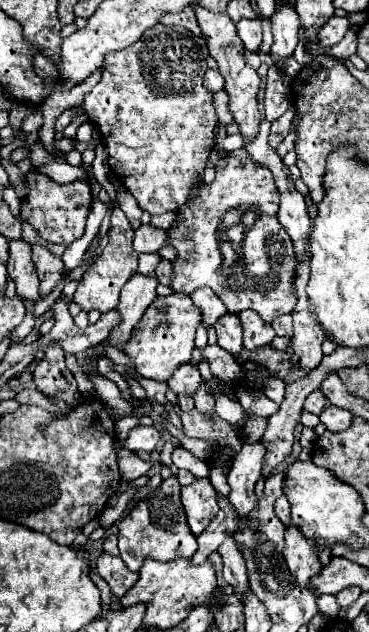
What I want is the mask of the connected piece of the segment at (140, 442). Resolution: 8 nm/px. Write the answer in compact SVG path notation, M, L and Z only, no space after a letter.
M136 426L130 430L128 438L122 442L124 448L128 450L142 450L142 452L152 452L156 444L160 442L160 432L150 426Z

